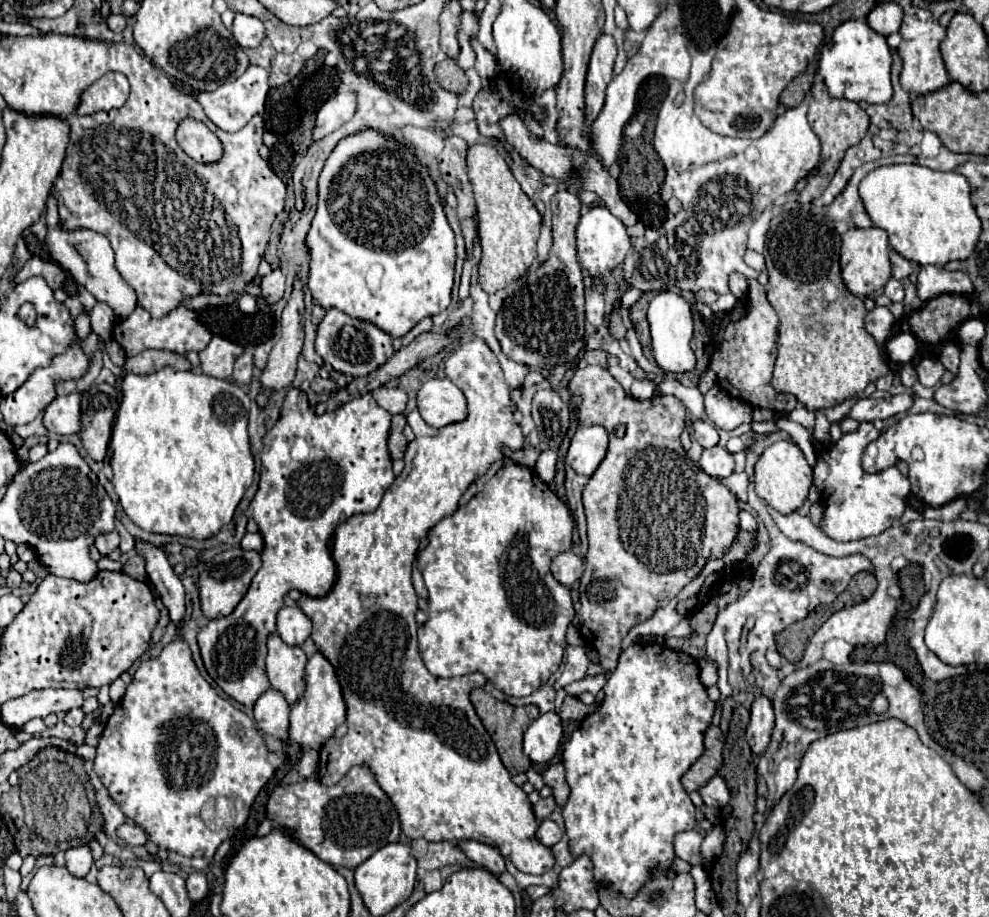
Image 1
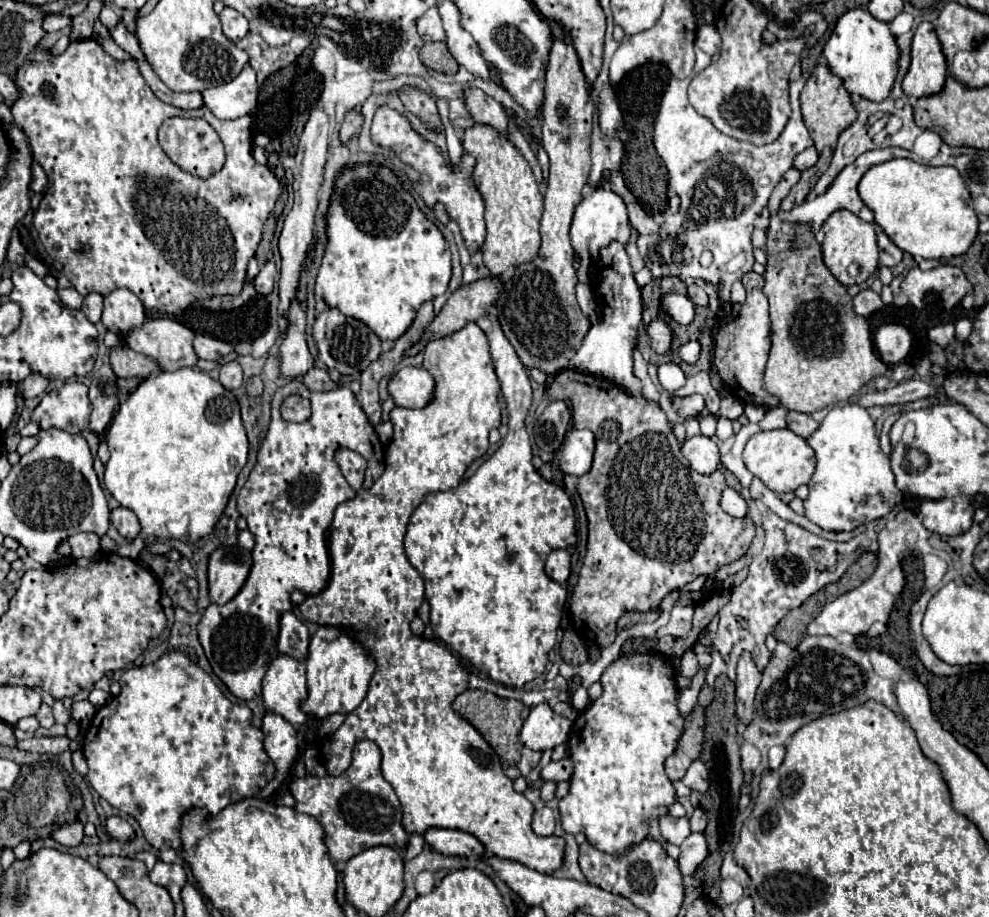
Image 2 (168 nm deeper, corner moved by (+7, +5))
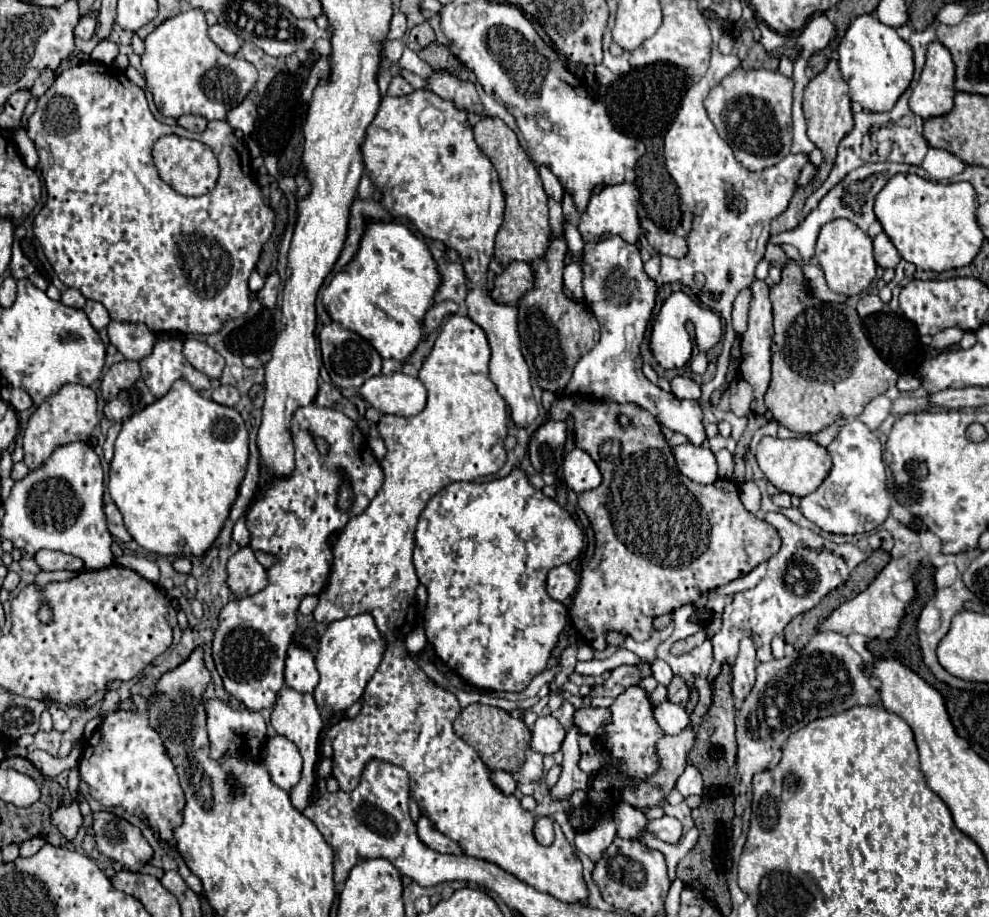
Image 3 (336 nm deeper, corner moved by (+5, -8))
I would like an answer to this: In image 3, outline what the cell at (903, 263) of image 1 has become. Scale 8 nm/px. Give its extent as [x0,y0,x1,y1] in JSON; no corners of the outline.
[873,233,901,269]

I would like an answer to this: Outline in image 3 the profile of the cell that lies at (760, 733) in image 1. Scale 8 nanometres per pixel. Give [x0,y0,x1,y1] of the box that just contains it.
[733,637,757,701]

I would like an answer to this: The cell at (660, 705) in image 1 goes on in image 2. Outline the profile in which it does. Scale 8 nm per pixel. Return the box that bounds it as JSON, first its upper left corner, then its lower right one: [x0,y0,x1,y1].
[559,652,685,856]

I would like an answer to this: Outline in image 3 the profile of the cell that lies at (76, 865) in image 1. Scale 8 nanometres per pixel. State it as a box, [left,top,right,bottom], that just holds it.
[51,803,83,841]

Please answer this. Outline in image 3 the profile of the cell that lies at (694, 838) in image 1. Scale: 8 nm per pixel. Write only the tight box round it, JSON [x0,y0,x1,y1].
[647,815,683,843]

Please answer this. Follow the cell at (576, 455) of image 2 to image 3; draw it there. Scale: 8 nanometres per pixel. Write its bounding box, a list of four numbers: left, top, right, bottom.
[563,449,601,495]

